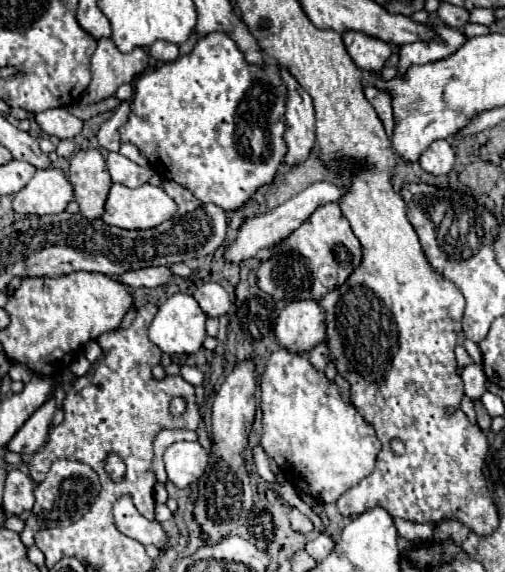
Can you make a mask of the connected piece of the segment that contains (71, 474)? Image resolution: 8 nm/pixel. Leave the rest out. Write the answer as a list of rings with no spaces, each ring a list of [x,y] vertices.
[[[59,458],[51,464],[45,480],[41,484],[37,484],[35,488],[35,506],[31,516],[27,518],[27,526],[21,532],[21,540],[25,546],[33,546],[35,540],[35,532],[39,528],[55,528],[59,526],[59,522],[73,522],[79,520],[91,506],[91,502],[95,502],[95,498],[101,492],[101,482],[95,470],[91,470],[91,466],[79,462],[79,460],[67,460],[67,458]]]

